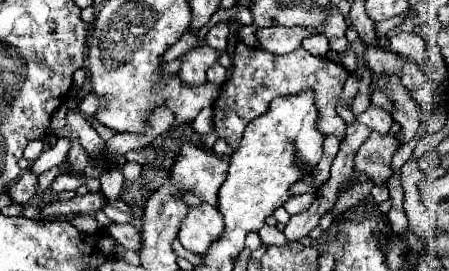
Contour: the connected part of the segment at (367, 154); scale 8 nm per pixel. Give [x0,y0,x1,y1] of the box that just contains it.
[354,132,398,186]

